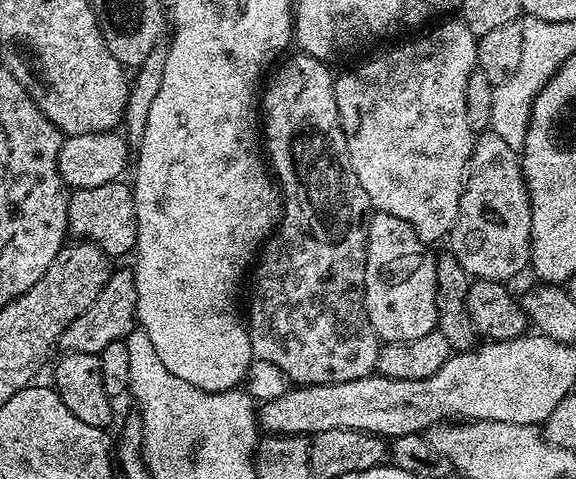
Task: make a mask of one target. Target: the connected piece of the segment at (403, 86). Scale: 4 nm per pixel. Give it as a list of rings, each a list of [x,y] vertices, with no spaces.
[[[463,20],[455,21],[441,21],[436,24],[441,26],[433,25],[429,34],[404,42],[335,79],[338,116],[358,184],[366,188],[366,196],[379,213],[406,220],[426,244],[451,235],[474,141],[474,132],[466,124],[466,84],[478,69],[478,39]]]

